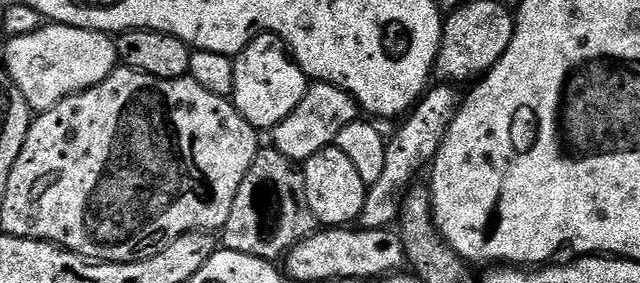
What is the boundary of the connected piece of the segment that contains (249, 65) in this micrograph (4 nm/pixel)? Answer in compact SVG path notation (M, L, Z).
M258 33L241 53L234 57L233 105L257 131L271 131L306 95L309 78L301 71L284 40L274 33Z

